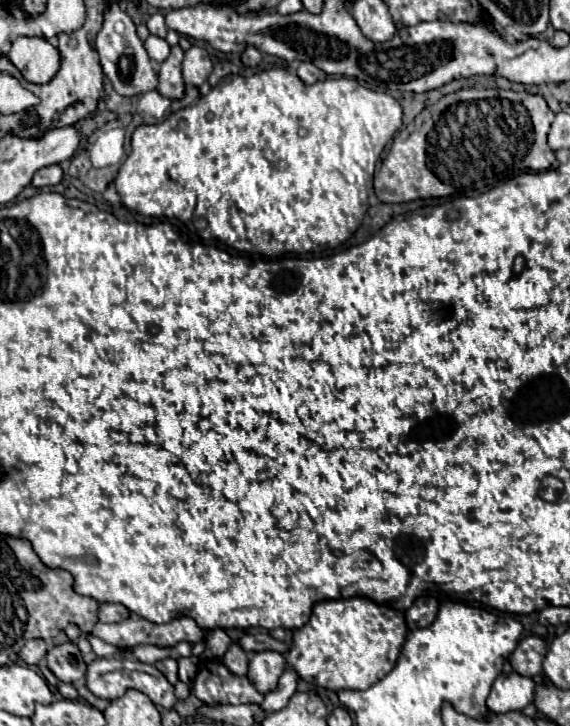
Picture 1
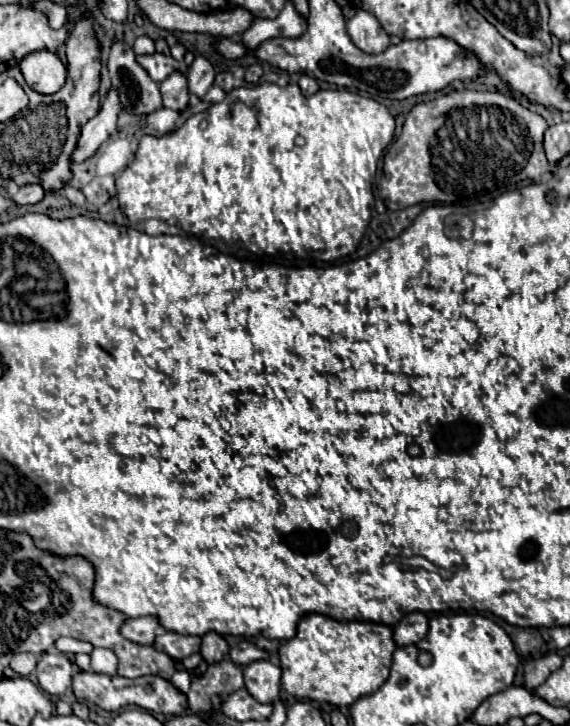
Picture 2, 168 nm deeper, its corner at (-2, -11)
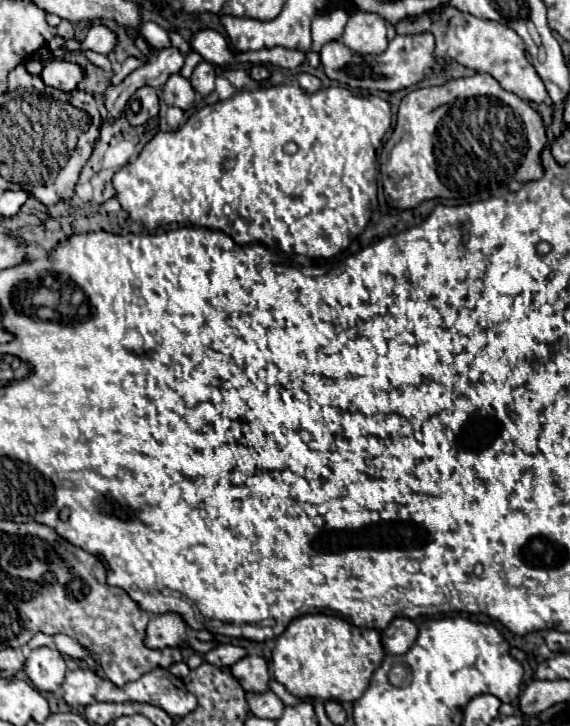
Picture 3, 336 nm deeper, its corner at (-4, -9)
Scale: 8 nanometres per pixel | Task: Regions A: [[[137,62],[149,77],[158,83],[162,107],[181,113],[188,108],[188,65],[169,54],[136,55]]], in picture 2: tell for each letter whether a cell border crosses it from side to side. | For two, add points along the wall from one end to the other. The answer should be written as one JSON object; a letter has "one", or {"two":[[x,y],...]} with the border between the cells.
{"A":{"two":[[185,75],[180,71],[173,71],[158,83]]}}

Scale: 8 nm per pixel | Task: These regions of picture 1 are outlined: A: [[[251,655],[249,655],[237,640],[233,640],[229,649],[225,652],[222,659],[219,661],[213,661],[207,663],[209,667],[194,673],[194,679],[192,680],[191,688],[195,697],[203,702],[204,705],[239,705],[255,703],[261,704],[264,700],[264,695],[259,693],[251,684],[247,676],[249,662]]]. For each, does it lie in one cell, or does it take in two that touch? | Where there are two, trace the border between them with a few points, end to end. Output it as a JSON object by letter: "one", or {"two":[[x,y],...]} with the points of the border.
{"A":{"two":[[219,661],[232,672],[245,676]]}}

